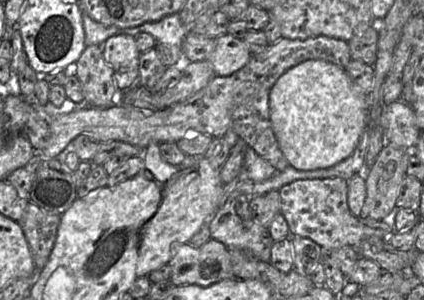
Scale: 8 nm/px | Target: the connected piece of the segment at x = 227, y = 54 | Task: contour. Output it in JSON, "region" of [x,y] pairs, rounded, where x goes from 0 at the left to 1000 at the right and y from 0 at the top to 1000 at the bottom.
{"region":[[[542,113],[507,130],[493,207],[512,253],[542,253],[575,223],[592,190],[580,143]]]}

